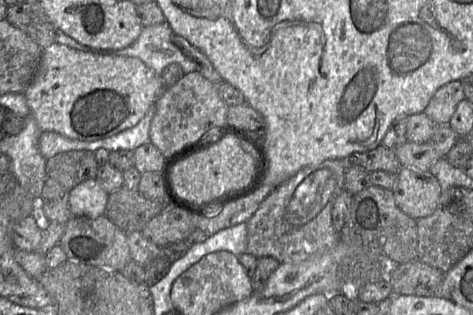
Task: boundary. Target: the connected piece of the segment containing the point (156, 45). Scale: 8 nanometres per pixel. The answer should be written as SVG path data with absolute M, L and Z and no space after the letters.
M167 22L143 27L138 39L120 50L95 49L83 45L60 29L56 32L56 43L83 52L99 55L121 55L137 57L161 77L162 71L172 63L179 64L184 74L198 70L198 64L173 43L173 32Z

